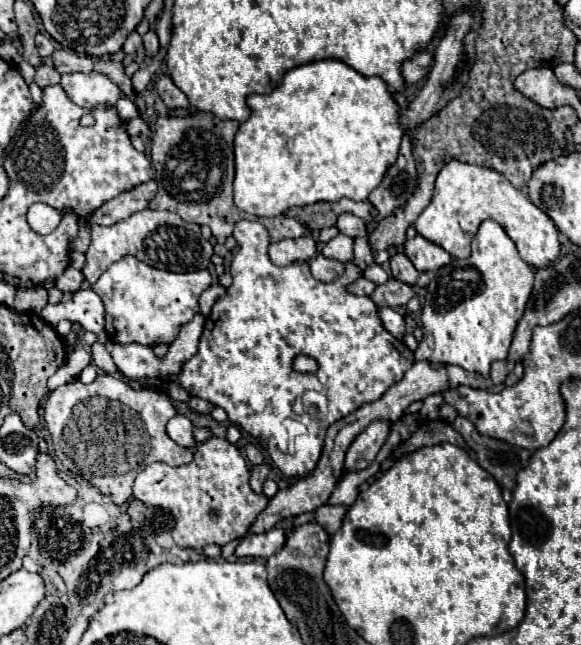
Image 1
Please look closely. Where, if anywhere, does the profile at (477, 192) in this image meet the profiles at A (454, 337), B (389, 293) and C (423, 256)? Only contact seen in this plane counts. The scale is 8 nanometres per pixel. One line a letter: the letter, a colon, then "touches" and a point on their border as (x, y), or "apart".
A: touches (507, 236)
B: apart
C: touches (435, 243)

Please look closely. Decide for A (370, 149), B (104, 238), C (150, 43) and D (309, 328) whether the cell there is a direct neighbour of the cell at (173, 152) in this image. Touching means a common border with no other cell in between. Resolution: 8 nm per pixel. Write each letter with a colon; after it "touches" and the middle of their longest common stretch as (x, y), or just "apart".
A: touches (234, 176)
B: touches (177, 214)
C: apart
D: touches (240, 220)

